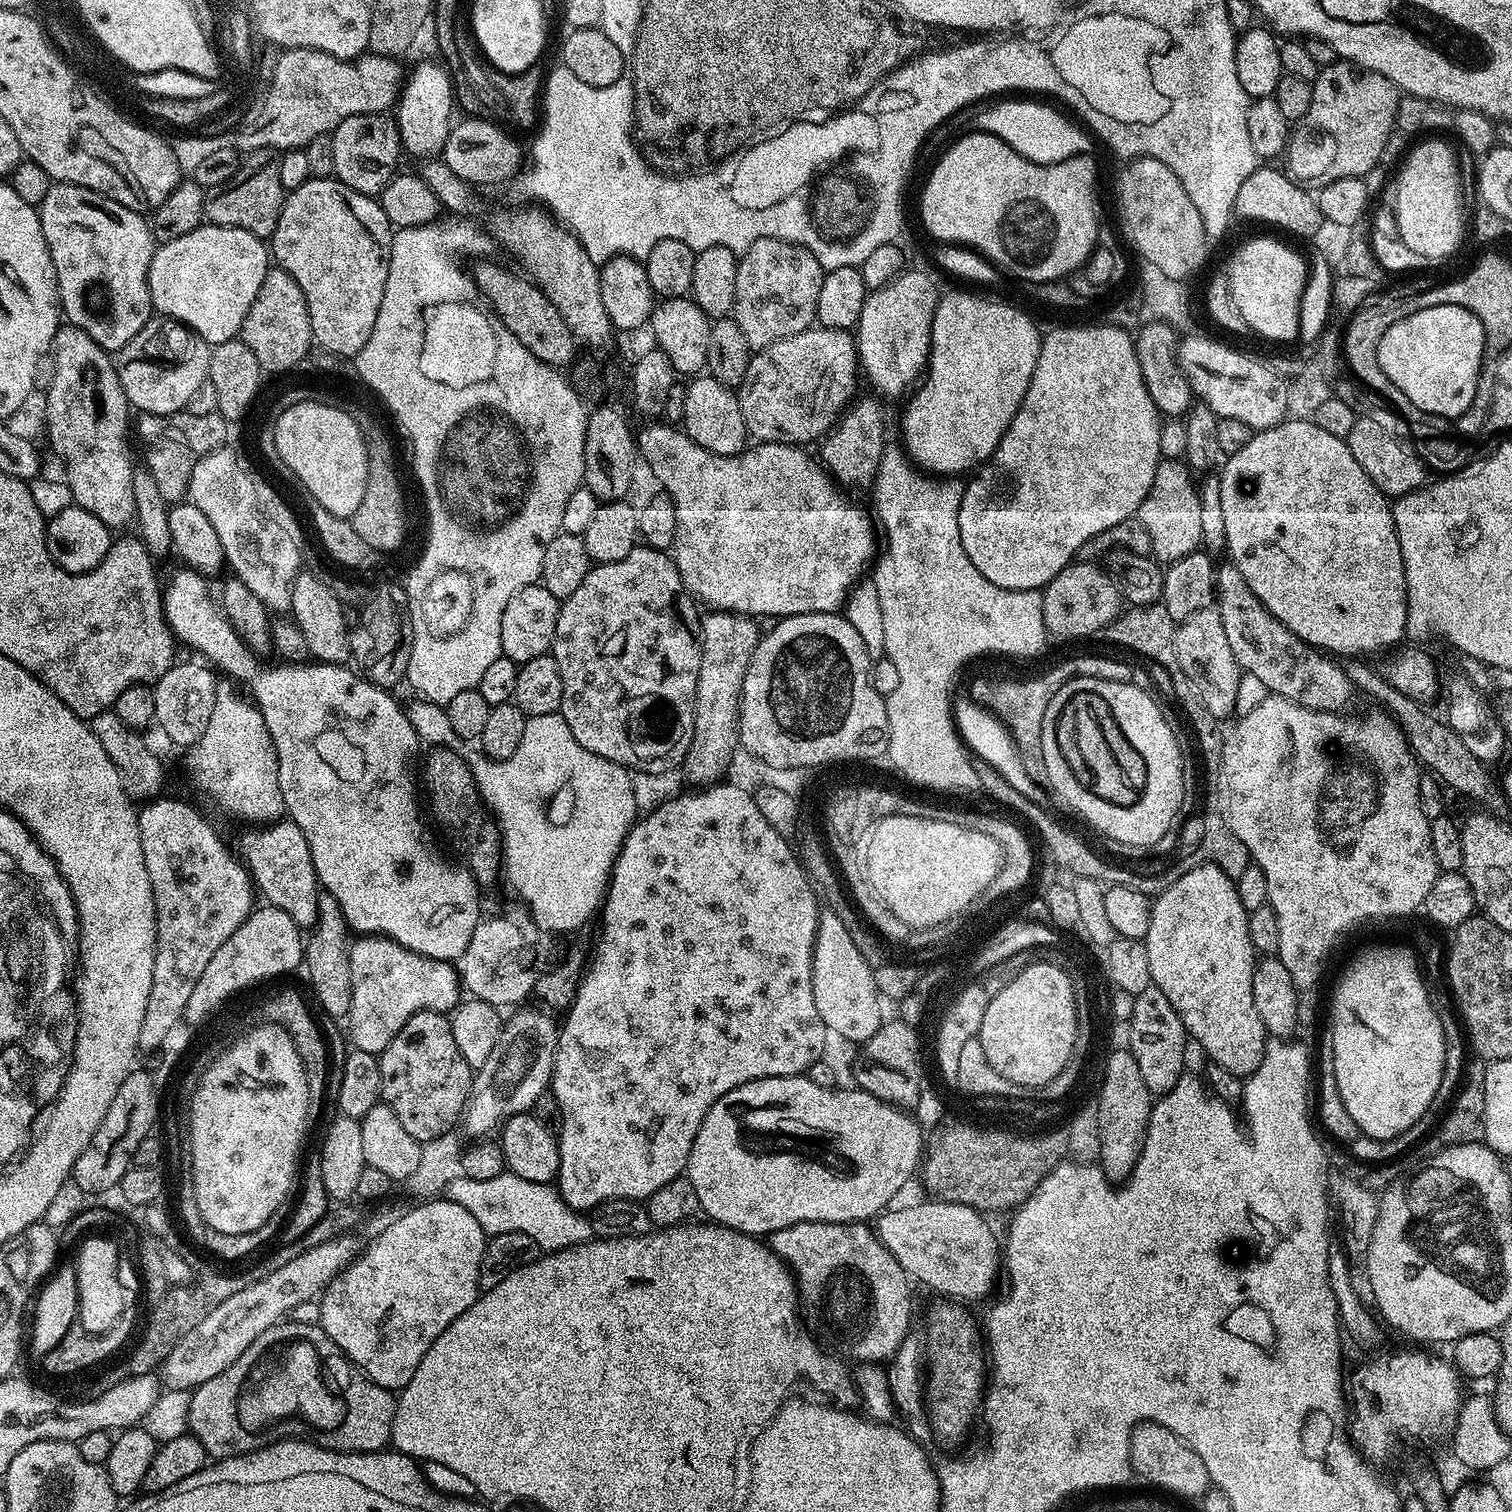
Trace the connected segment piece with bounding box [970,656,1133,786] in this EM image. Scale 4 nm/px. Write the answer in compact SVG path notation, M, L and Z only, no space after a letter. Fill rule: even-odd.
M1080 656L1077 660L1068 660L1057 668L1041 674L1037 680L976 680L972 684L970 698L975 704L994 713L1004 723L1020 751L1022 762L1026 766L1026 774L1034 778L1034 782L1041 786L1047 785L1046 758L1042 755L1042 718L1046 714L1046 706L1058 694L1058 690L1066 681L1077 676L1093 676L1099 680L1113 680L1114 682L1128 682L1132 678L1133 665L1123 664L1112 656Z

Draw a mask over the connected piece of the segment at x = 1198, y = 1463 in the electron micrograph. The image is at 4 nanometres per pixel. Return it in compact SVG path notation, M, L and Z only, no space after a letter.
M1148 1421L1139 1424L1129 1433L1129 1464L1133 1473L1168 1492L1186 1498L1199 1499L1211 1487L1209 1471L1200 1457L1180 1436L1170 1429Z

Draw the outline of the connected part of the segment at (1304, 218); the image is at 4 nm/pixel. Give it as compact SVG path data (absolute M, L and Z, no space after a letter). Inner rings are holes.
M1260 166L1246 182L1242 182L1242 190L1238 190L1236 206L1234 209L1237 217L1244 220L1261 220L1264 224L1277 224L1296 236L1315 237L1321 226L1320 205L1317 197L1312 196L1307 187L1301 186L1291 175L1279 172L1276 166Z

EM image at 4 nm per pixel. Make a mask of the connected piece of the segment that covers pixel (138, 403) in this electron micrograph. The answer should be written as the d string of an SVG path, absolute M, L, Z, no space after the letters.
M157 315L155 318L149 318L142 326L142 330L138 330L138 334L134 334L134 338L126 347L120 349L118 353L118 371L120 373L120 381L122 382L122 390L128 395L129 405L133 409L139 410L141 413L153 412L154 414L170 414L171 412L178 412L189 407L188 404L192 400L192 395L199 390L200 387L205 387L208 379L208 367L210 366L210 358L212 357L212 348L203 340L200 335L192 329L186 327L184 324L178 323L176 320L170 320L167 316Z

